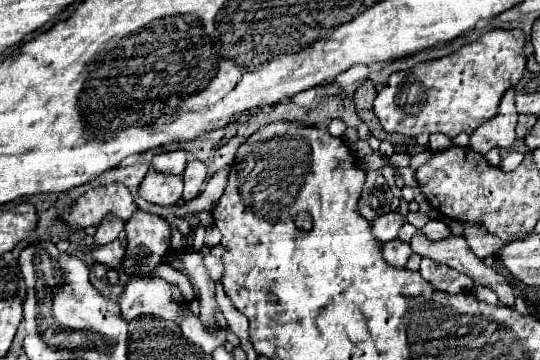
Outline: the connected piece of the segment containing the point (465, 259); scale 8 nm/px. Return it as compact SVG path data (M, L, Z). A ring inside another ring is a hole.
M420 230L412 236L410 246L416 254L420 254L422 258L434 258L438 262L446 262L448 266L460 270L462 274L470 276L476 284L484 284L486 288L492 288L498 294L498 300L508 306L514 308L514 292L510 288L510 284L504 280L502 274L498 274L494 268L486 266L466 244L466 240L462 236L448 236L444 240L428 240Z

